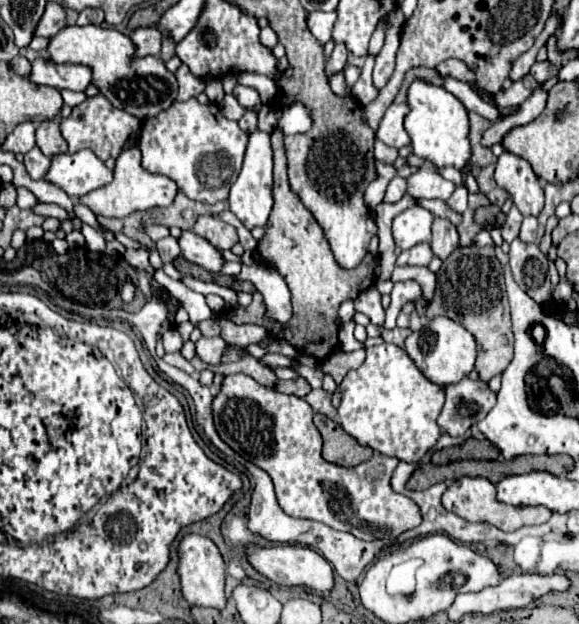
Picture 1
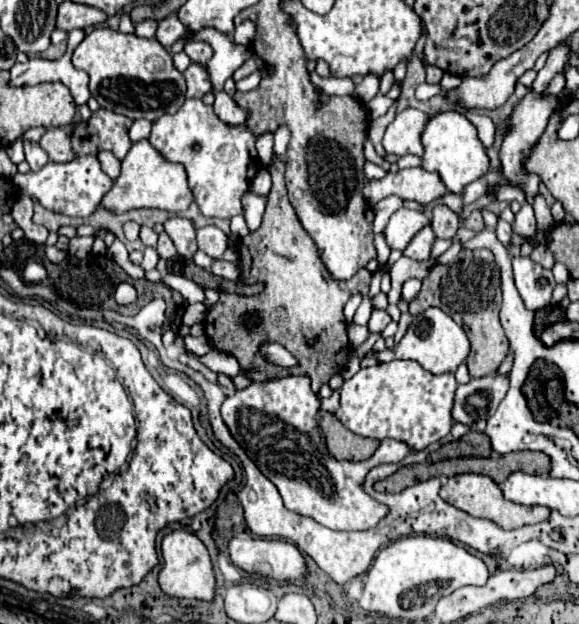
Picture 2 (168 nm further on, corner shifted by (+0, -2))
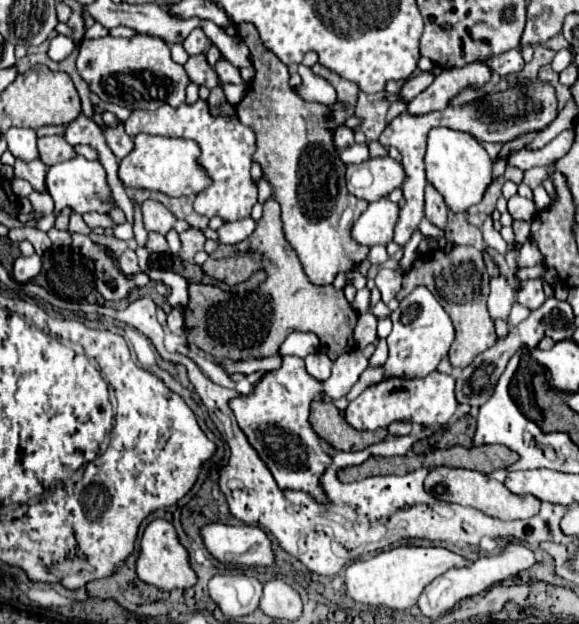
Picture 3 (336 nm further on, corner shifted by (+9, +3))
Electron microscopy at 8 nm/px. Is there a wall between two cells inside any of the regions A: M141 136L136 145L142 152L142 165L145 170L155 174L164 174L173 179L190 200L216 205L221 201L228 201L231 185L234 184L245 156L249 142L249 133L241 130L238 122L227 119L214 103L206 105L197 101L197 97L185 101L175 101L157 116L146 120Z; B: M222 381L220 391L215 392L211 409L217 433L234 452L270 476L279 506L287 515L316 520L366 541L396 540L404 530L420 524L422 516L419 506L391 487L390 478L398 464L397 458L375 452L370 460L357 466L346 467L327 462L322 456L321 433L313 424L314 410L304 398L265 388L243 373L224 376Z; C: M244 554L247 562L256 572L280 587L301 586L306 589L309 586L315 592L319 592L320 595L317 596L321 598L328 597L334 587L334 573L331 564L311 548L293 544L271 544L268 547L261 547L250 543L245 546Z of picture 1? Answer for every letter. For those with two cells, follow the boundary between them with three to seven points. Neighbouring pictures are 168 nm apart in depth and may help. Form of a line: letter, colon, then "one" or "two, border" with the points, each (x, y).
A: one
B: one
C: one

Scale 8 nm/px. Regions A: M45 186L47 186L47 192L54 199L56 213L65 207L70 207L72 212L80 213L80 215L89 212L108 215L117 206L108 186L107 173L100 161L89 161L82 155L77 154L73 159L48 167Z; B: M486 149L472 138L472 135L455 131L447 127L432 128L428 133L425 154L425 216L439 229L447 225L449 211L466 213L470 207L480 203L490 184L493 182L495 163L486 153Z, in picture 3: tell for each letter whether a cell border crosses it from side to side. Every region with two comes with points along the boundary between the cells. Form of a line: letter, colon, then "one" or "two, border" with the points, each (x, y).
A: one
B: two, border (427, 182), (443, 198), (449, 210)

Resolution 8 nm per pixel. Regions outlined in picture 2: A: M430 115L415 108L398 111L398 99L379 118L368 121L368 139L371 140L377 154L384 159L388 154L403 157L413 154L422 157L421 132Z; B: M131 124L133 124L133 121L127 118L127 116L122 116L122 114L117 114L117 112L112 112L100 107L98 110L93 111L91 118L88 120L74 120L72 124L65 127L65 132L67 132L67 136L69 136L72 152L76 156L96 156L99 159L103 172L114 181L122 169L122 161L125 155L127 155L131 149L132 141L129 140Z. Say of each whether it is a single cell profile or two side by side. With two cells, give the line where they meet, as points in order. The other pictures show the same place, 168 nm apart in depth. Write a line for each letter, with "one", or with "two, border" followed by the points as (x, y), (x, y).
A: two, border (398, 111), (384, 129), (381, 139), (382, 148), (387, 154)
B: two, border (96, 156), (100, 151), (108, 150), (121, 161)

